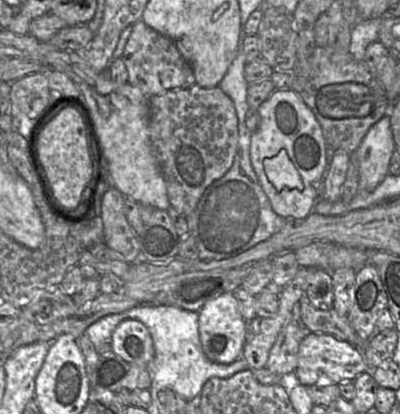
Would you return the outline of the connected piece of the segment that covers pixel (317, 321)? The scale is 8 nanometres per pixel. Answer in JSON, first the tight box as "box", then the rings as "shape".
{"box":[300,295,369,349],"shape":[[[305,295],[300,299],[300,319],[309,333],[332,335],[358,349],[364,349],[369,342],[357,334],[347,316],[339,315],[333,308],[328,311],[318,310]]]}

